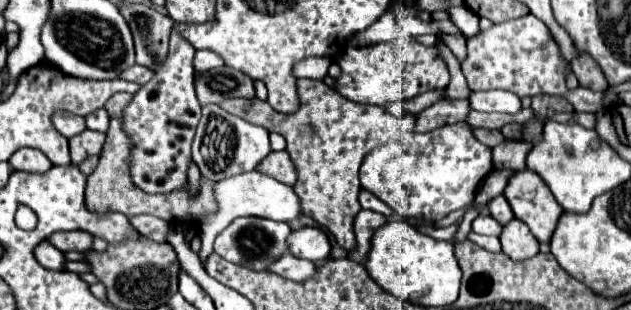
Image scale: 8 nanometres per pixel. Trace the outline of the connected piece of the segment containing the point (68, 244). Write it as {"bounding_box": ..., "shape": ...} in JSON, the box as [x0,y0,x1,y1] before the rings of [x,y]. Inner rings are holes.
{"bounding_box":[47,232,93,252],"shape":[[[55,232],[53,236],[47,238],[57,250],[67,252],[67,250],[77,250],[77,252],[87,252],[91,250],[93,236],[87,232]]]}

